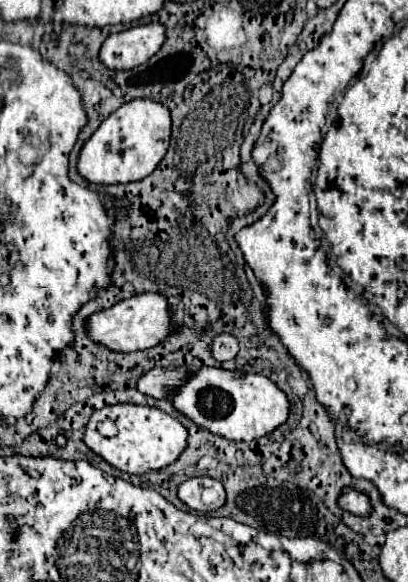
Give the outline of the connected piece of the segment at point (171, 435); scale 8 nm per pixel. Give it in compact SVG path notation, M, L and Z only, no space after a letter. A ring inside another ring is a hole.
M115 404L95 410L83 434L83 442L87 448L105 458L111 466L131 474L143 474L147 470L159 470L173 464L187 448L187 438L189 432L177 418L159 408L137 406L137 404ZM105 418L115 420L119 428L119 434L115 438L101 438L101 434L97 432L97 422Z

